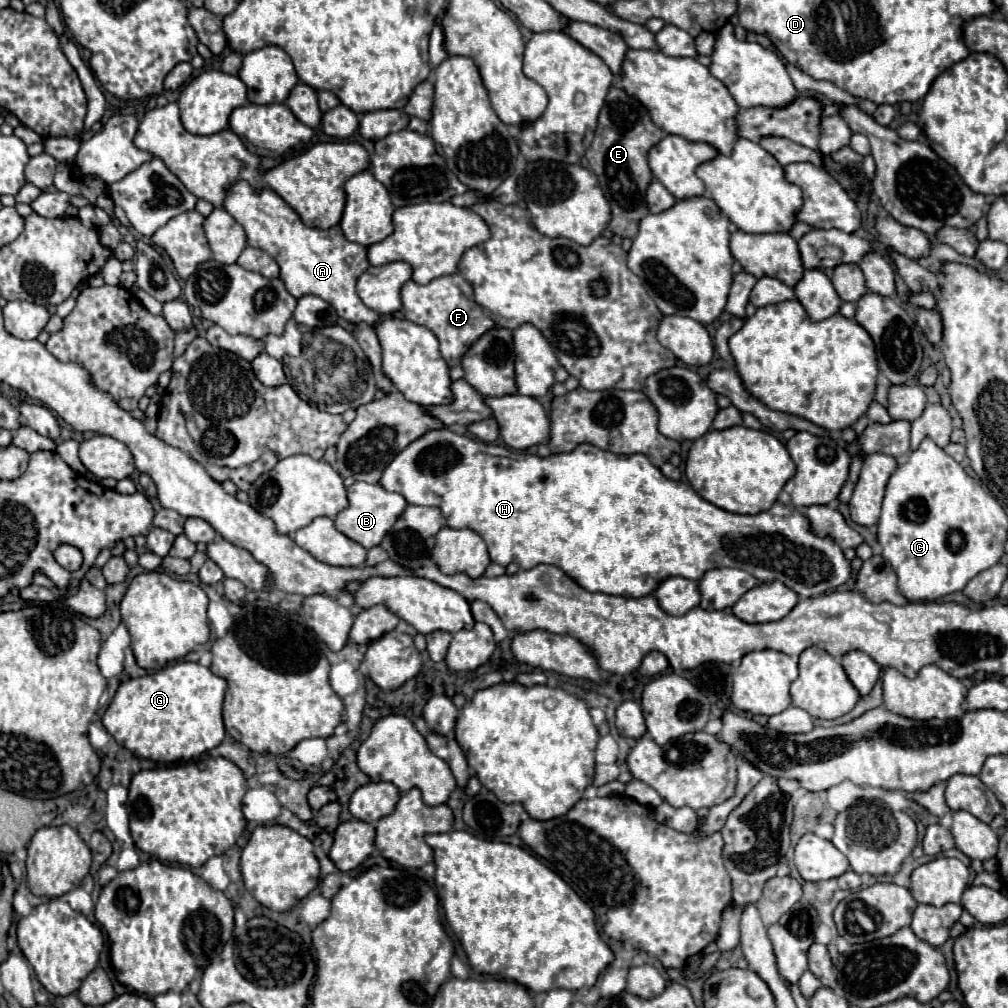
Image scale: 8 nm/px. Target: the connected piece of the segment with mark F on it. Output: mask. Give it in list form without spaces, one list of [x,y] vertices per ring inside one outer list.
[[[461,274],[435,278],[427,286],[409,280],[401,288],[401,298],[403,298],[401,310],[405,312],[405,318],[429,328],[439,338],[441,356],[451,368],[461,364],[467,348],[471,348],[471,344],[475,344],[475,340],[479,340],[479,336],[487,332],[487,328],[497,328],[497,324],[473,300],[473,288]]]

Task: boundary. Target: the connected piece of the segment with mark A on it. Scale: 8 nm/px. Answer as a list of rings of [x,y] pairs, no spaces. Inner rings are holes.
[[[237,182],[229,188],[223,208],[243,226],[249,246],[261,248],[277,260],[281,268],[281,280],[295,298],[301,298],[303,294],[319,296],[351,324],[365,322],[375,326],[381,320],[381,314],[371,312],[371,308],[367,308],[355,292],[355,280],[359,278],[359,272],[365,272],[371,266],[367,264],[367,250],[349,242],[341,228],[333,226],[329,230],[321,230],[305,226],[299,214],[277,192],[271,188],[255,192],[247,182]]]

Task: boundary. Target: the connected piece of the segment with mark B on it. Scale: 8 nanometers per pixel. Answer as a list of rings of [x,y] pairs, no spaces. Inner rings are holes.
[[[355,482],[353,486],[347,488],[347,496],[349,508],[337,514],[335,528],[367,550],[381,544],[383,536],[391,530],[391,524],[395,524],[395,520],[403,514],[403,508],[407,508],[407,500],[403,500],[403,496],[399,496],[397,492],[387,492],[381,484]]]

